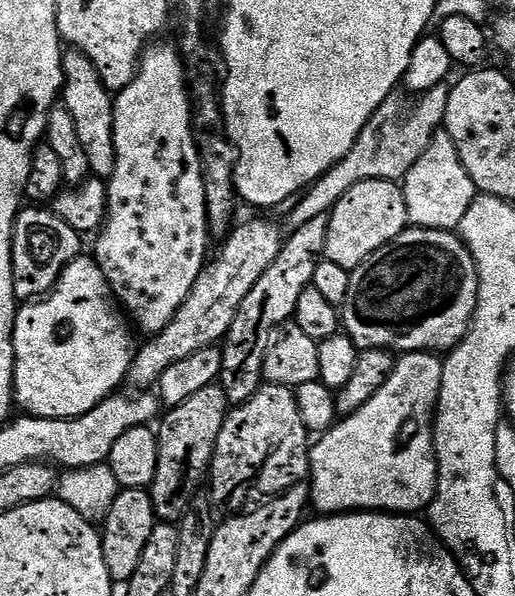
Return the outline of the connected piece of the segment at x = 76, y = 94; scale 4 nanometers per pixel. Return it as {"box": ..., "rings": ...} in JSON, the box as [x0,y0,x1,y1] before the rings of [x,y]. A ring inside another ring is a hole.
{"box":[61,50,116,178],"rings":[[[66,50],[62,54],[62,69],[64,70],[64,82],[62,83],[61,103],[72,114],[76,122],[76,131],[80,138],[80,146],[84,155],[88,158],[88,166],[91,173],[98,178],[109,178],[116,170],[116,142],[114,141],[114,101],[115,97],[100,82],[100,74],[96,74],[96,66],[92,64],[92,58],[88,54],[77,50]]]}

